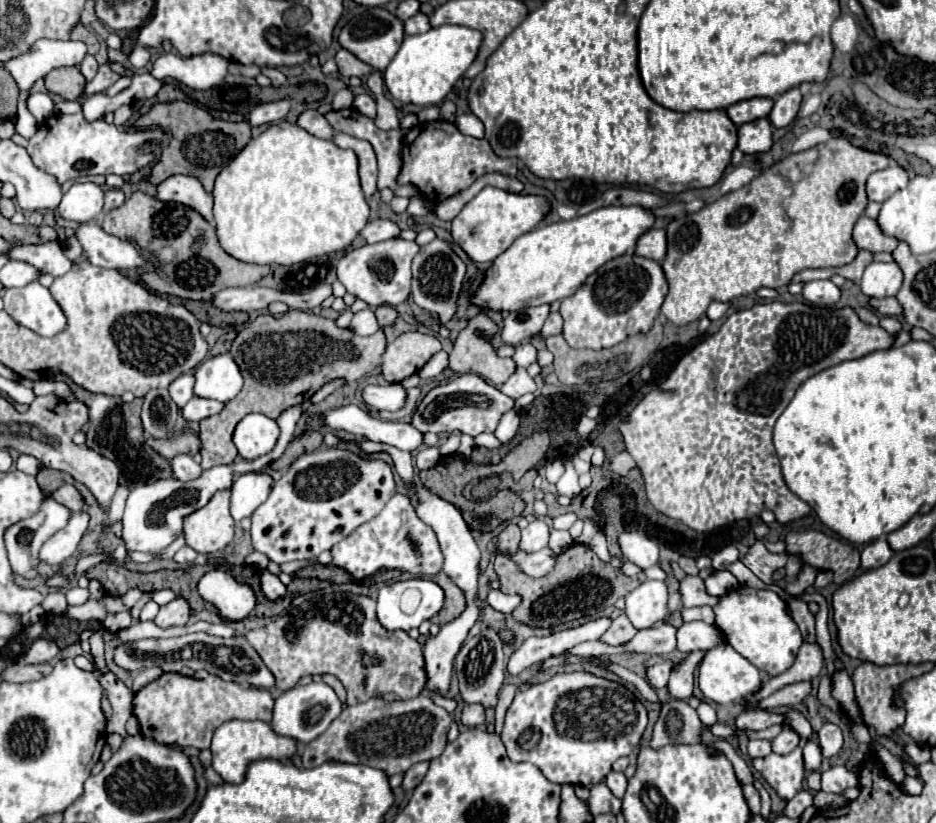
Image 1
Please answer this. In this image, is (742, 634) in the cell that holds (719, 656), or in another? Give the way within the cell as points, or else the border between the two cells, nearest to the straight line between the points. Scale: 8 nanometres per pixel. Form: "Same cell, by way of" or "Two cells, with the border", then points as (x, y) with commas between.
Two cells, with the border (726, 641), (739, 654), (742, 654), (749, 662), (752, 662), (764, 675)

